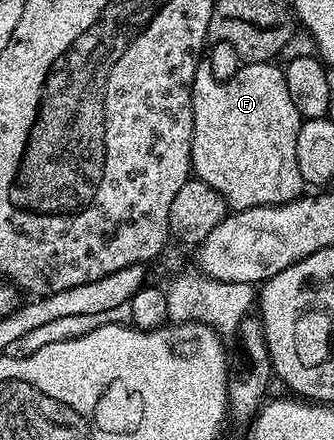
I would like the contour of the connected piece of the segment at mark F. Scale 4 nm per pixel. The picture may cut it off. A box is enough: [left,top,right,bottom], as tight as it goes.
[190,63,304,210]

